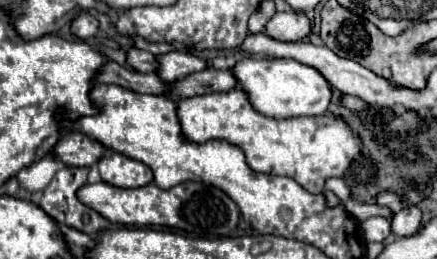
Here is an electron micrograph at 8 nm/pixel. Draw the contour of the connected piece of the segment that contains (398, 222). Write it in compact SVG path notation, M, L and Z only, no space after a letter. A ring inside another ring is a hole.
M413 206L413 208L405 208L397 212L391 220L391 228L393 228L393 234L397 232L399 238L413 236L421 228L421 210Z

